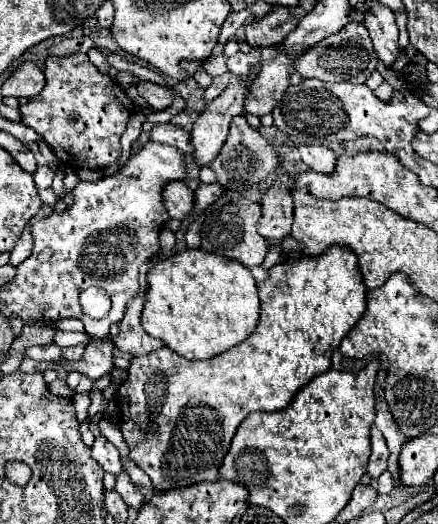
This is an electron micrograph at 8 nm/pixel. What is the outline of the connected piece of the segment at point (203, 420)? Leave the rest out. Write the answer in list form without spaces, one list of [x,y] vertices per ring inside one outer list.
[[[331,245],[327,251],[323,251],[321,255],[315,257],[299,257],[299,259],[287,259],[283,263],[273,265],[271,269],[267,269],[267,279],[257,283],[257,291],[259,291],[259,299],[261,299],[261,317],[259,317],[259,325],[257,329],[251,333],[249,339],[245,339],[243,343],[239,343],[233,349],[223,351],[221,355],[215,355],[207,361],[189,361],[185,357],[179,357],[173,349],[169,347],[161,347],[157,349],[157,353],[149,353],[149,357],[135,357],[127,369],[127,381],[121,383],[119,387],[119,409],[121,409],[121,431],[123,437],[131,449],[131,459],[137,467],[141,467],[153,481],[153,485],[157,487],[157,491],[163,489],[173,489],[173,487],[187,487],[199,481],[215,481],[219,467],[223,463],[223,457],[229,451],[231,439],[239,427],[239,423],[253,411],[279,411],[283,407],[289,405],[289,401],[293,399],[293,395],[305,385],[309,383],[315,375],[325,373],[331,367],[331,353],[333,349],[339,347],[341,339],[349,333],[349,329],[361,319],[361,313],[365,311],[367,305],[367,289],[363,285],[363,277],[359,271],[359,263],[357,263],[357,255],[343,247],[343,245]]]

